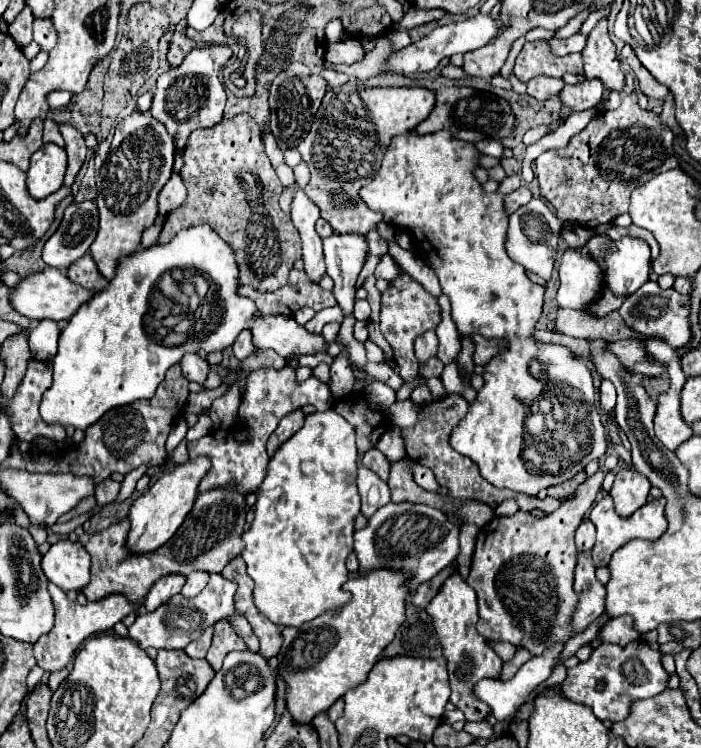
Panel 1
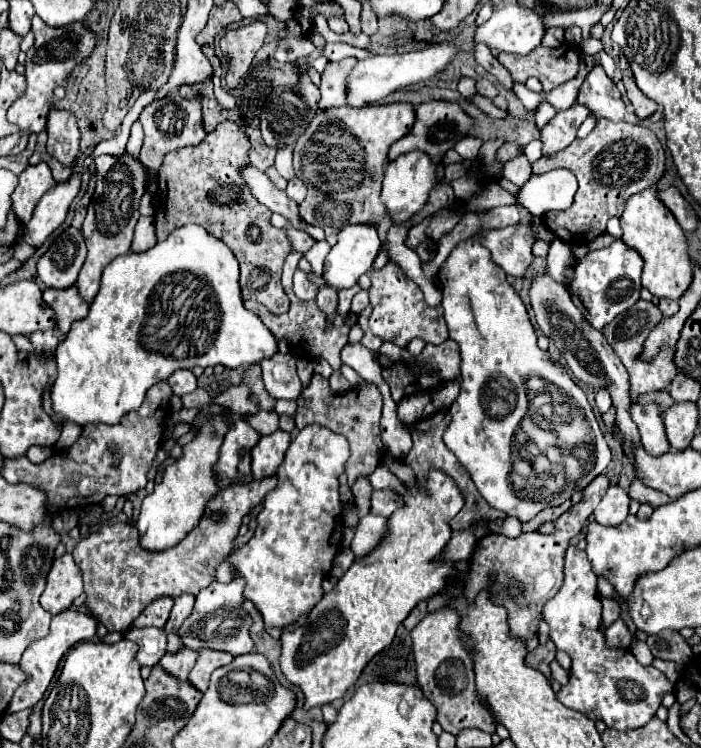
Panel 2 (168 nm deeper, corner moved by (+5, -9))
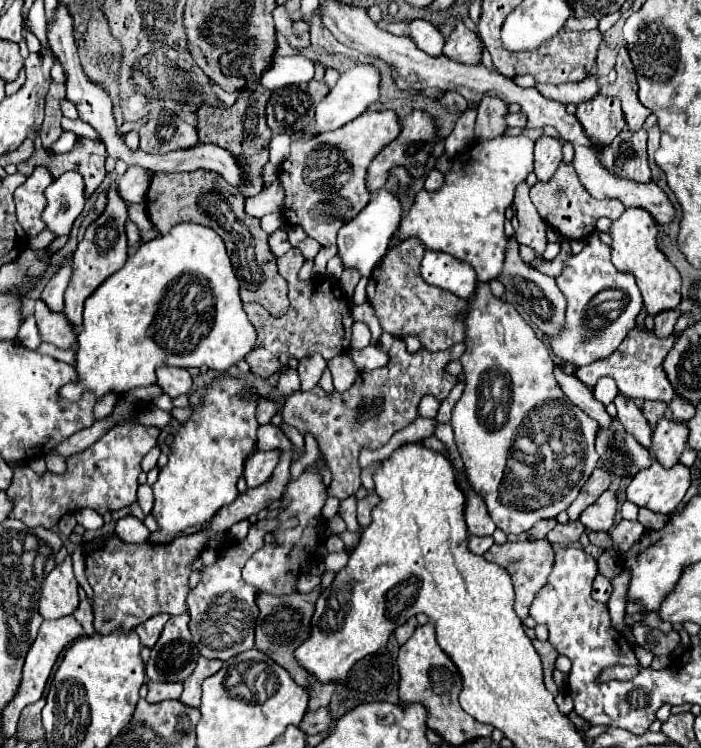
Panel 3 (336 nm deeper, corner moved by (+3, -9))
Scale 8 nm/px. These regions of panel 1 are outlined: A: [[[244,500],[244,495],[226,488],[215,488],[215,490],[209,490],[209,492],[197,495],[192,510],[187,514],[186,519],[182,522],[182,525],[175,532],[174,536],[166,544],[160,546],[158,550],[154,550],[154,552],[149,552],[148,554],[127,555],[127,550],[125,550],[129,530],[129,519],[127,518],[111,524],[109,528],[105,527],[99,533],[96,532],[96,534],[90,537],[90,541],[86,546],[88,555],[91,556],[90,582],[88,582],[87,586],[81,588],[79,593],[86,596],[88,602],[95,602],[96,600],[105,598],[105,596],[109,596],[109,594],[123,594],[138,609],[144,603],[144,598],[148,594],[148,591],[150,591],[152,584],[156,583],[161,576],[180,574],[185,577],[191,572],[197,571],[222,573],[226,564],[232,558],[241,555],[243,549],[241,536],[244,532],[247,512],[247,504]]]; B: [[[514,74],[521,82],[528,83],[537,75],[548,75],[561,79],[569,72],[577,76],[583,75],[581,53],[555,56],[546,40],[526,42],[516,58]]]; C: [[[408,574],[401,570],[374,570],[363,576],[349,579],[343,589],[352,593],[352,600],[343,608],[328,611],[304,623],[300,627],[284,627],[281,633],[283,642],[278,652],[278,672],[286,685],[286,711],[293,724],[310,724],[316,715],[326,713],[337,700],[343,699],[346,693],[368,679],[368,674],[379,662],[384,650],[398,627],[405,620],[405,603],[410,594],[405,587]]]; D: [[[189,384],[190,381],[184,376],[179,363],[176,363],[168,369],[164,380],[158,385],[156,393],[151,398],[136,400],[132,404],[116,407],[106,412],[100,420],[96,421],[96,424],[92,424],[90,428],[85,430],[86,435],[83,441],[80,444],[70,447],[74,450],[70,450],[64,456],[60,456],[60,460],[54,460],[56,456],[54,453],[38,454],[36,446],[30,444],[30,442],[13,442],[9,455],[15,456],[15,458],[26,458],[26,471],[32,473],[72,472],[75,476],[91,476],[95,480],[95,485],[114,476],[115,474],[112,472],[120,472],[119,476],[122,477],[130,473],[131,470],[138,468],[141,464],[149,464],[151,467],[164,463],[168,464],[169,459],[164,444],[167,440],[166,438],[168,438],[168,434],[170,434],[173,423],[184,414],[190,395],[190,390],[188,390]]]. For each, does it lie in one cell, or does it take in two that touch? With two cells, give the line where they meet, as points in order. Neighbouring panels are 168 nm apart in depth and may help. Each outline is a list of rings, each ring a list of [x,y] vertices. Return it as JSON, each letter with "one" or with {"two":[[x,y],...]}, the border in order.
{"A":"one","B":"one","C":"one","D":"one"}

